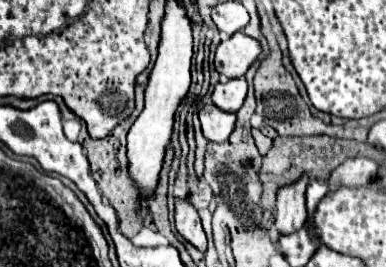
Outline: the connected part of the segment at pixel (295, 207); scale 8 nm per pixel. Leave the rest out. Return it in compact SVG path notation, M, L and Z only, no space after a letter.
M300 178L298 182L294 182L294 186L286 186L278 192L274 226L280 236L294 234L304 226L306 216L308 216L306 200L304 200L306 186L308 186L308 180Z

